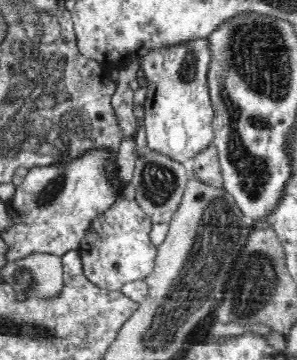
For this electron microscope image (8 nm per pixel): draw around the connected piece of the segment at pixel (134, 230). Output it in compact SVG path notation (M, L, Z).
M117 200L106 212L99 214L88 228L79 246L84 274L102 290L121 290L122 285L134 280L145 280L152 272L157 246L150 242L152 219L135 201Z

